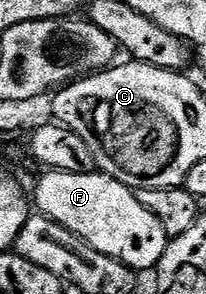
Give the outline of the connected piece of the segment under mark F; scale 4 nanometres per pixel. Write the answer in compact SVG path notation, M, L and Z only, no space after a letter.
M47 171L42 175L44 177L35 189L35 197L33 193L34 208L36 205L42 216L61 223L61 227L73 231L73 235L89 243L89 247L101 251L101 255L109 255L130 269L151 271L159 264L169 238L161 223L157 223L157 218L141 207L136 190L98 171Z

